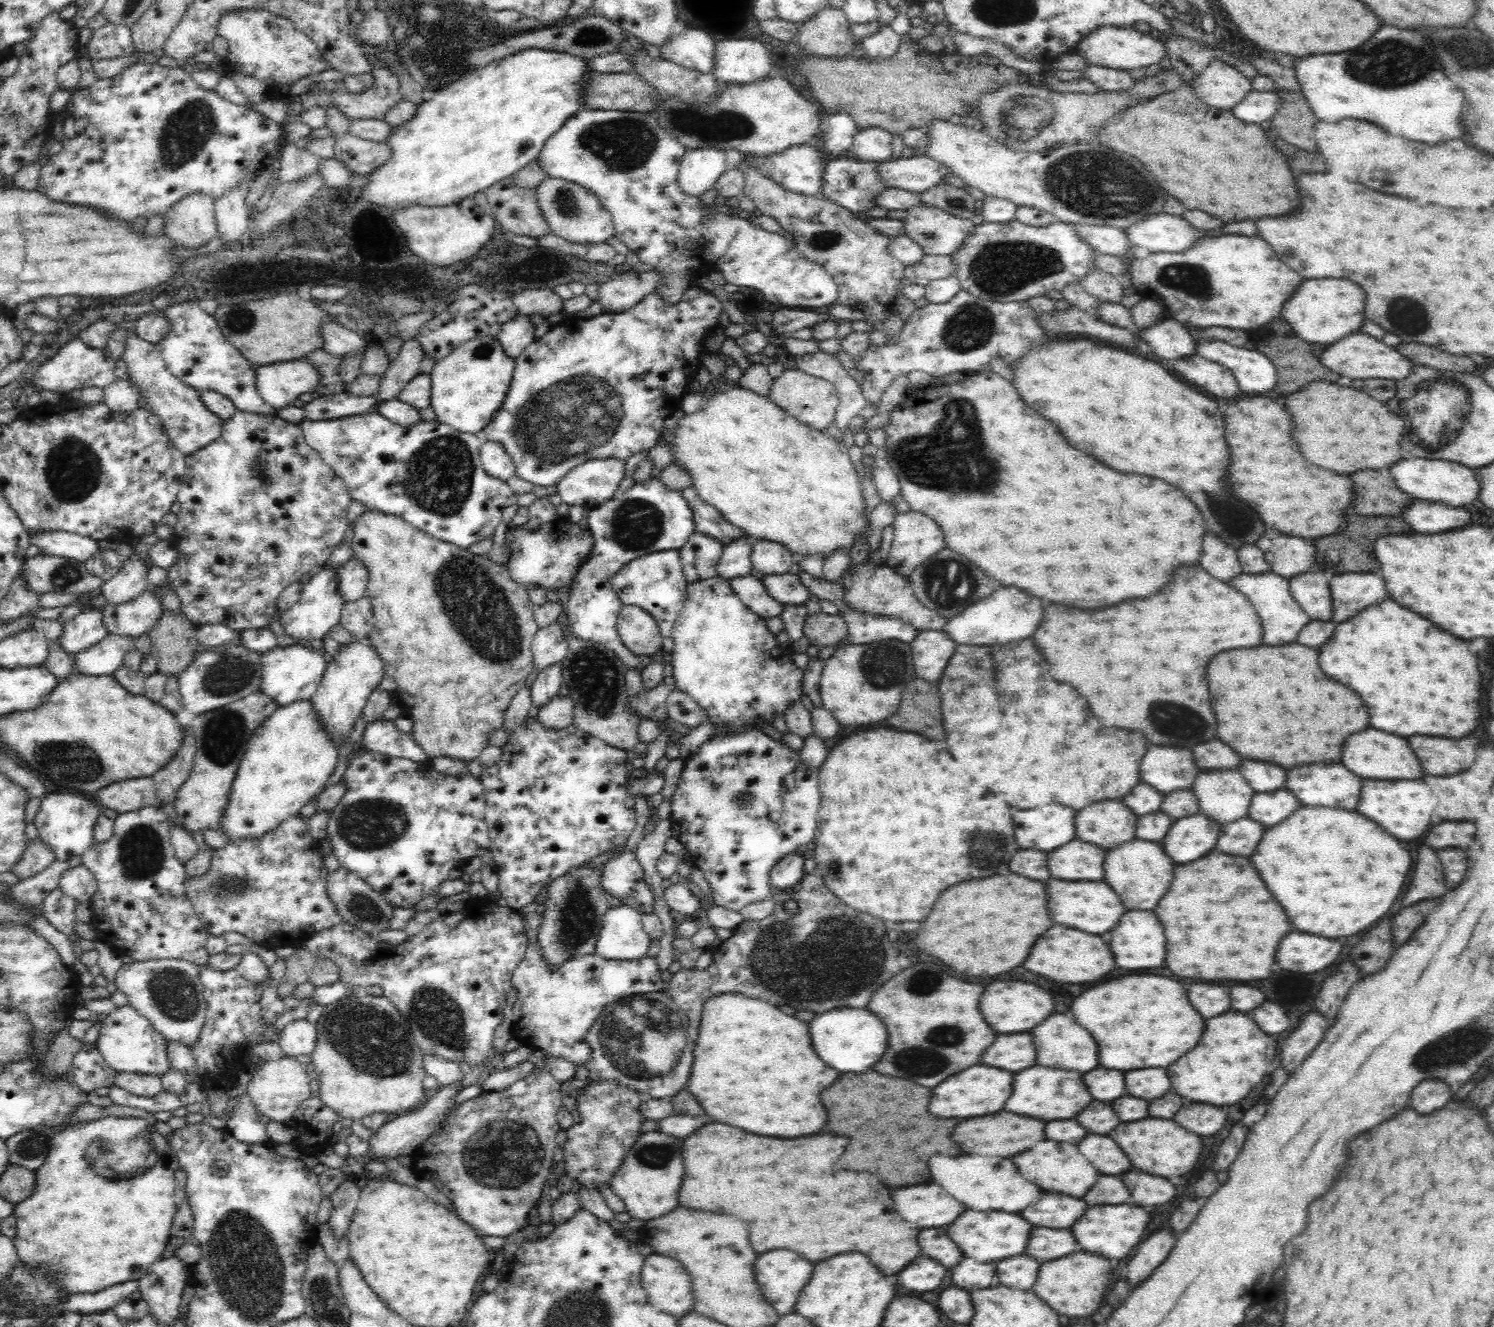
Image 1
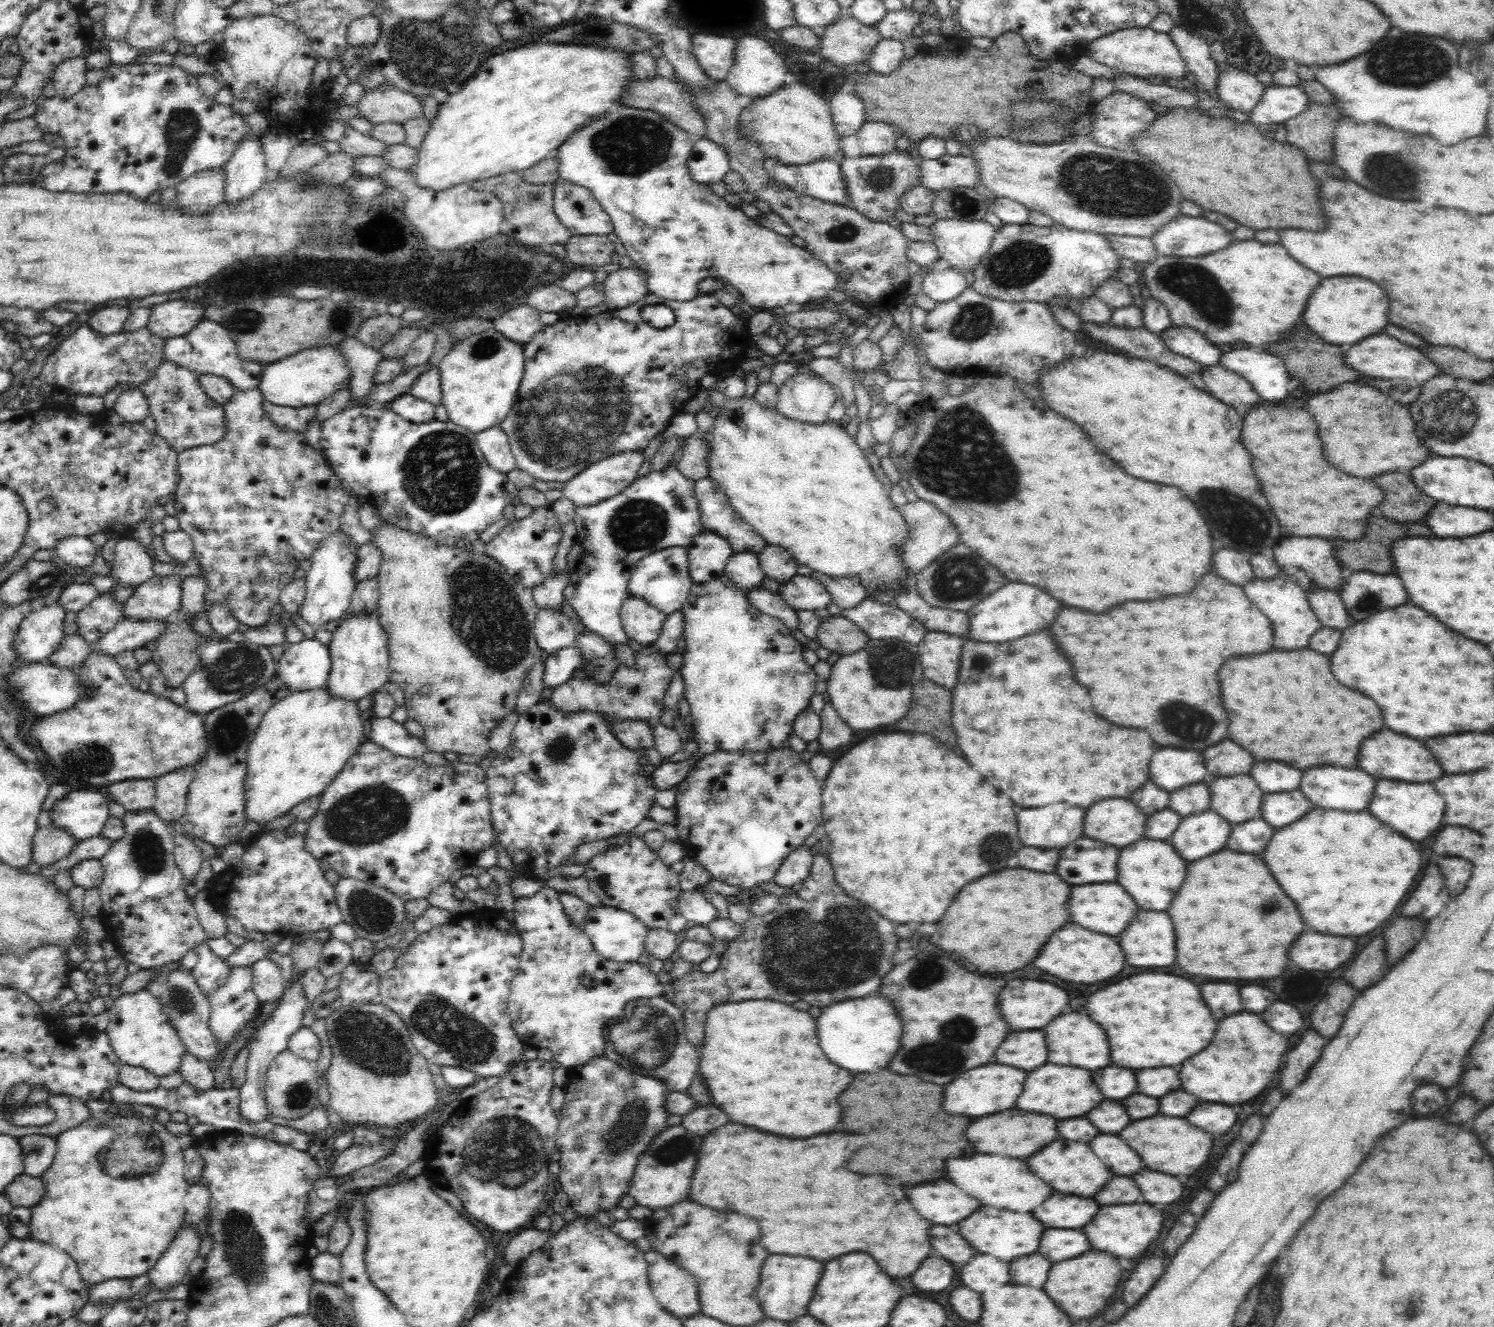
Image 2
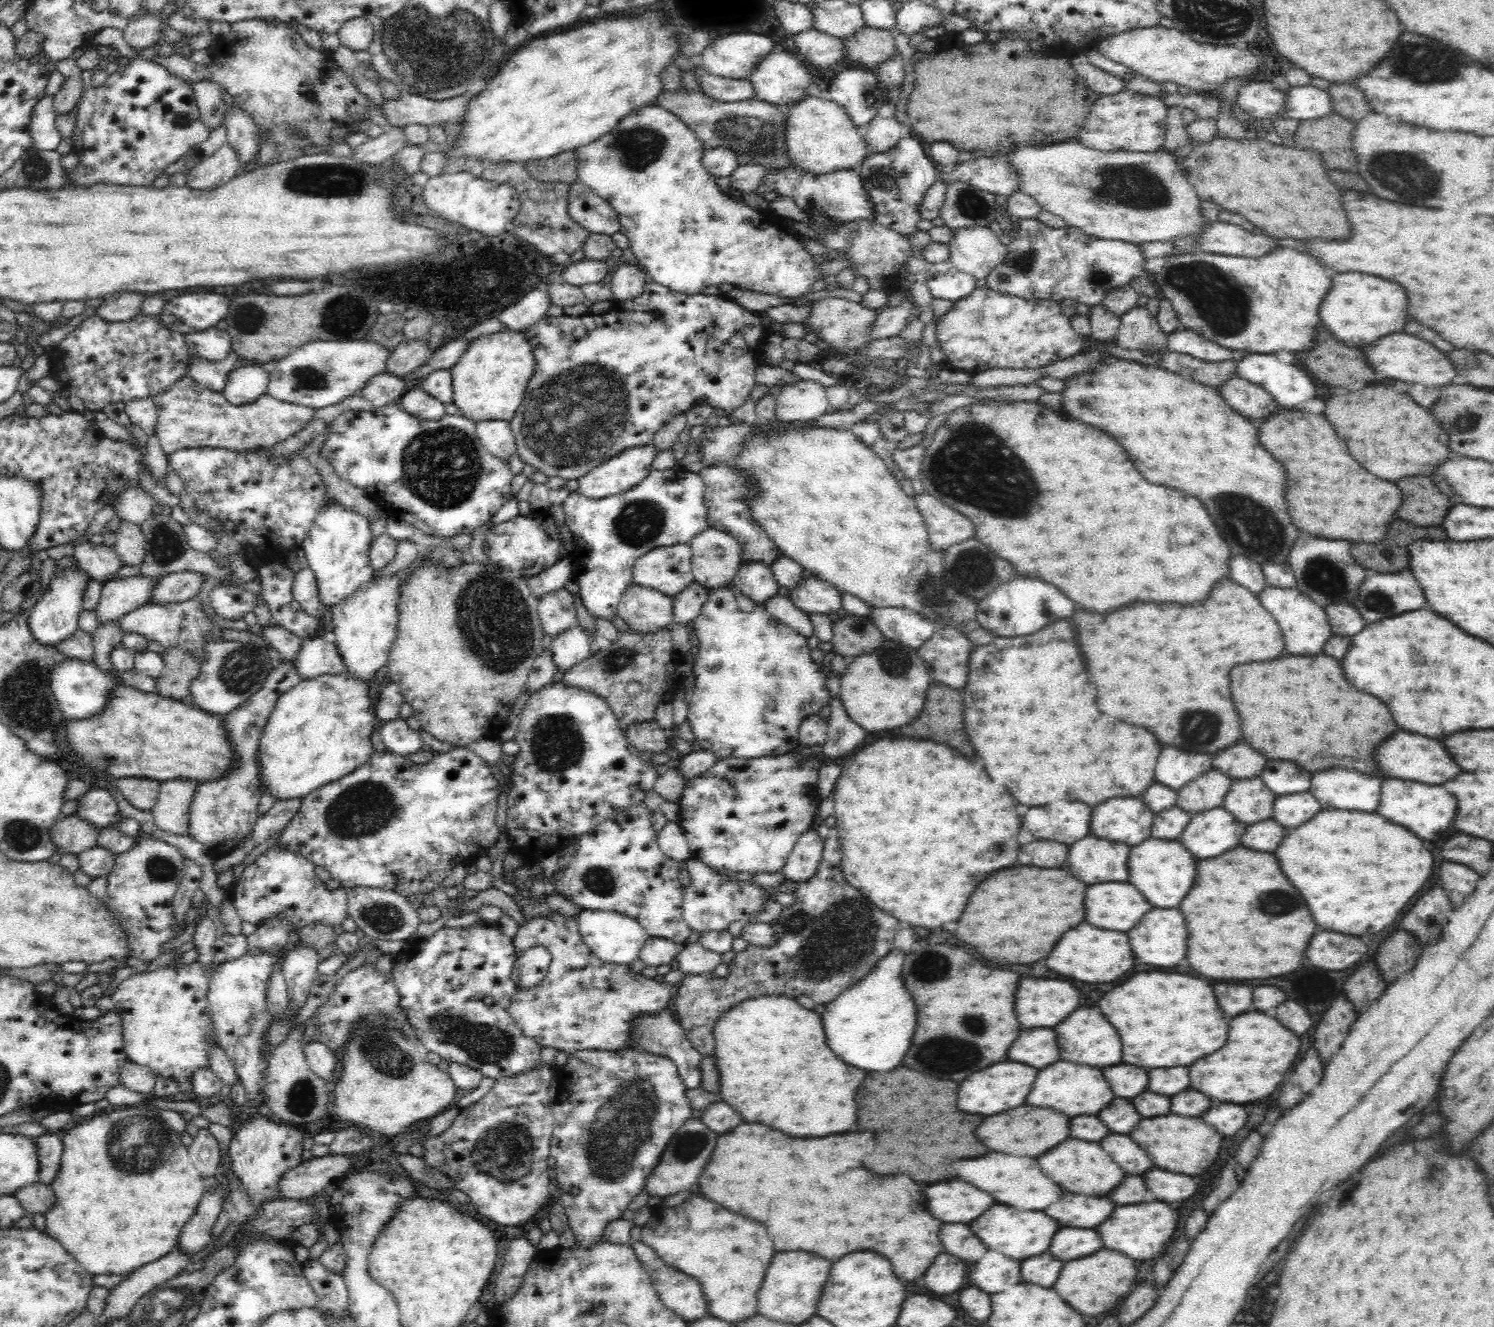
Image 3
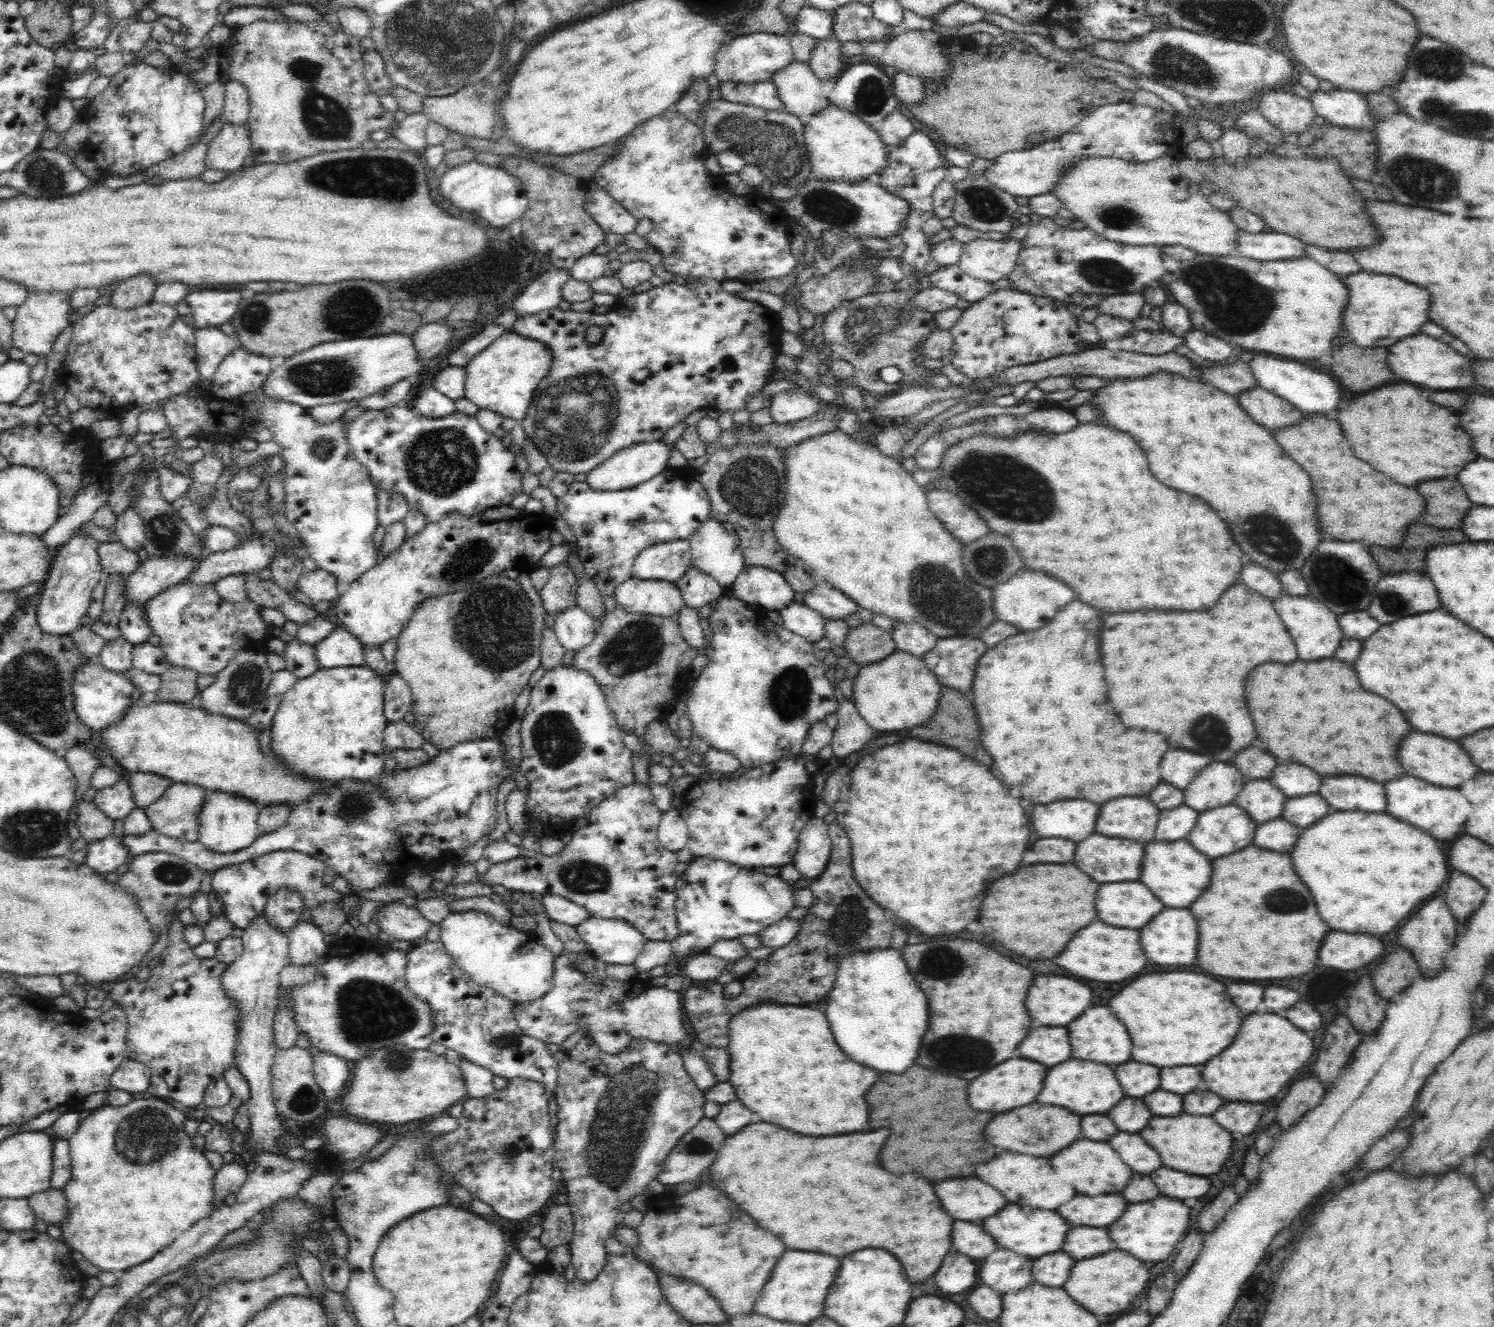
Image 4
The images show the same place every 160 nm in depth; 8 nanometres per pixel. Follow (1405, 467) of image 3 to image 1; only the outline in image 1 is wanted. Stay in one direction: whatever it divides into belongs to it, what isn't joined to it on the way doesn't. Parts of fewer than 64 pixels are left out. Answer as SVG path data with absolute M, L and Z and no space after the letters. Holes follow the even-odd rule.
M1314 381L1287 396L1286 410L1290 416L1298 416L1298 450L1310 464L1338 474L1352 474L1356 470L1388 468L1400 460L1398 442L1402 440L1404 422L1360 389Z

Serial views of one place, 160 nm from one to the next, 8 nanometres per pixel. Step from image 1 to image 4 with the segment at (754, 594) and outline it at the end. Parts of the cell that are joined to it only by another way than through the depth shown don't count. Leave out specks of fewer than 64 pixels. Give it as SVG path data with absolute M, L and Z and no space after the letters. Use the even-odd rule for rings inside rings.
M793 600L792 602L788 602L784 608L776 610L776 614L779 616L782 626L786 630L802 636L808 642L814 644L824 637L825 618L804 604Z

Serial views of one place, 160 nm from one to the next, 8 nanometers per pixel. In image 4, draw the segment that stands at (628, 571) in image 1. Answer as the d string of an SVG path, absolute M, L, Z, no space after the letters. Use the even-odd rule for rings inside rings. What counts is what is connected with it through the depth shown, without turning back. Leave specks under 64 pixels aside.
M674 541L654 544L635 558L632 574L640 580L668 581L675 584L690 570L690 542Z

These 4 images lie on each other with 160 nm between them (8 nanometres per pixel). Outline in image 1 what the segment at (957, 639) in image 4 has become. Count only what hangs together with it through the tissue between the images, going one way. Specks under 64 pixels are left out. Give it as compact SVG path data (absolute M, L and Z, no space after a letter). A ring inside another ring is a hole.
M939 630L917 631L908 645L912 651L912 663L917 676L933 684L938 682L956 648L956 643Z

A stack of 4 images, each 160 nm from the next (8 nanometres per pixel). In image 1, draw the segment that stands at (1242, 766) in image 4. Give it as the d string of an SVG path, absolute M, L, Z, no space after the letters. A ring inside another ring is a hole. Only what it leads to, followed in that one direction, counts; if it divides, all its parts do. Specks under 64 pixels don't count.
M1210 740L1198 748L1192 748L1194 764L1202 770L1218 770L1218 768L1234 768L1240 764L1240 756L1222 744L1220 740Z

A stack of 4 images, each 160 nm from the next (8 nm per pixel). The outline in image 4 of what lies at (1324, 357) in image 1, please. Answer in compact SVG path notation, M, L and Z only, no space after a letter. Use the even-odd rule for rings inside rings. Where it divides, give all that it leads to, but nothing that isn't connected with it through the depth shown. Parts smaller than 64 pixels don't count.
M1426 334L1402 338L1394 346L1390 346L1388 366L1392 368L1396 378L1400 378L1404 382L1428 386L1434 390L1454 390L1454 388L1464 388L1464 386L1474 384L1468 358L1454 352L1450 346L1434 340L1432 336L1426 336Z

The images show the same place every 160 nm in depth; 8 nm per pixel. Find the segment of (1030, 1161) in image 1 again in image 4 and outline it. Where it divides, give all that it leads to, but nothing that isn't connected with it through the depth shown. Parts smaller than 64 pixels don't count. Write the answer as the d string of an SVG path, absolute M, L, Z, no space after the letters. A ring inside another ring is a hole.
M1078 1140L1072 1146L1060 1150L1060 1154L1050 1158L1050 1166L1056 1170L1056 1174L1060 1174L1060 1178L1072 1182L1078 1194L1086 1196L1120 1192L1132 1176L1128 1166L1124 1166L1120 1156L1106 1142L1090 1142L1090 1140Z

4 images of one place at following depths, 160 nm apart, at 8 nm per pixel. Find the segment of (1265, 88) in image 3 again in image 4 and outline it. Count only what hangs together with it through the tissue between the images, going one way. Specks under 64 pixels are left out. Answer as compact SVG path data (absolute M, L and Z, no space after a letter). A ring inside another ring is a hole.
M1265 90L1258 97L1256 110L1284 135L1300 135L1312 125L1312 103L1291 90Z

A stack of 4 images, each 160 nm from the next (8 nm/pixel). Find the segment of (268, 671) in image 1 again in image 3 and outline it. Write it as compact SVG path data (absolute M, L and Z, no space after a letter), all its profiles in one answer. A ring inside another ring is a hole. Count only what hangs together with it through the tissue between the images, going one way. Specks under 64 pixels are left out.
M320 636L302 639L292 666L301 681L345 672L344 661L340 658L336 645L332 641L324 642Z

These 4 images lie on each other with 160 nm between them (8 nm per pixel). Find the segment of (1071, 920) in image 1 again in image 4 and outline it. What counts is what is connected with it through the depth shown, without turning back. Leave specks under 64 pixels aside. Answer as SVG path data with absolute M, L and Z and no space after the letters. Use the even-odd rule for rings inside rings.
M1140 882L1102 884L1096 892L1096 916L1108 926L1138 930L1162 908L1162 902Z

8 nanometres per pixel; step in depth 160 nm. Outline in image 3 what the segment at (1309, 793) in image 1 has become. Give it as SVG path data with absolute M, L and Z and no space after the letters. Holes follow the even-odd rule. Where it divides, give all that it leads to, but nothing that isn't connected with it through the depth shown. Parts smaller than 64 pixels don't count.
M1332 768L1332 772L1328 770L1314 776L1310 793L1316 797L1321 808L1332 802L1332 808L1338 810L1374 812L1380 800L1380 786L1380 778L1366 776L1356 770Z

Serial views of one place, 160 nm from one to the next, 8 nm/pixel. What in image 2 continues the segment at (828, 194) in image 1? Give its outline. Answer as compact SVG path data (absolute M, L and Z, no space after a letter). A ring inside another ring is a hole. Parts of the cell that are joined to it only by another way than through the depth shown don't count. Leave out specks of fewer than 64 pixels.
M912 150L878 156L843 156L840 160L840 175L846 183L848 204L872 221L885 222L900 208L899 199L910 187L918 185L918 159Z

